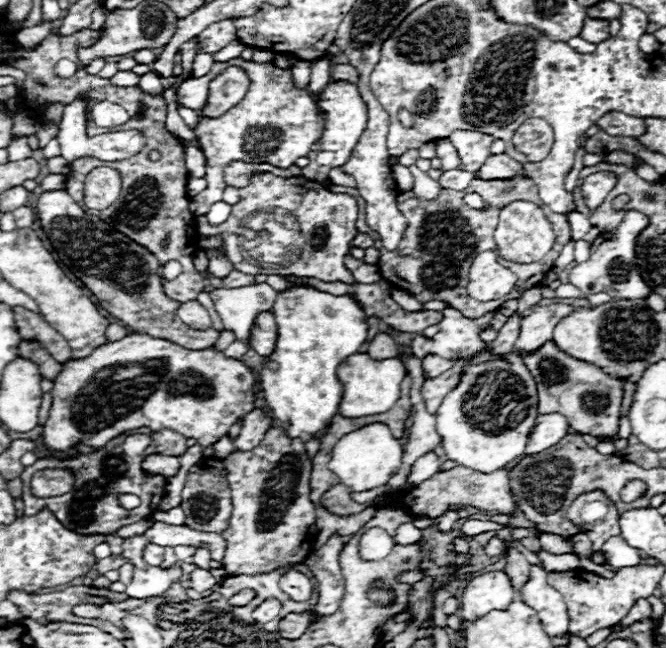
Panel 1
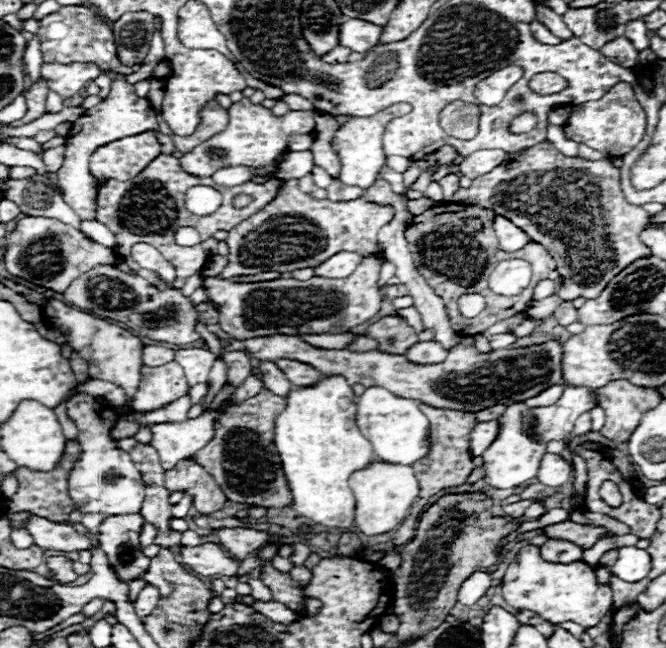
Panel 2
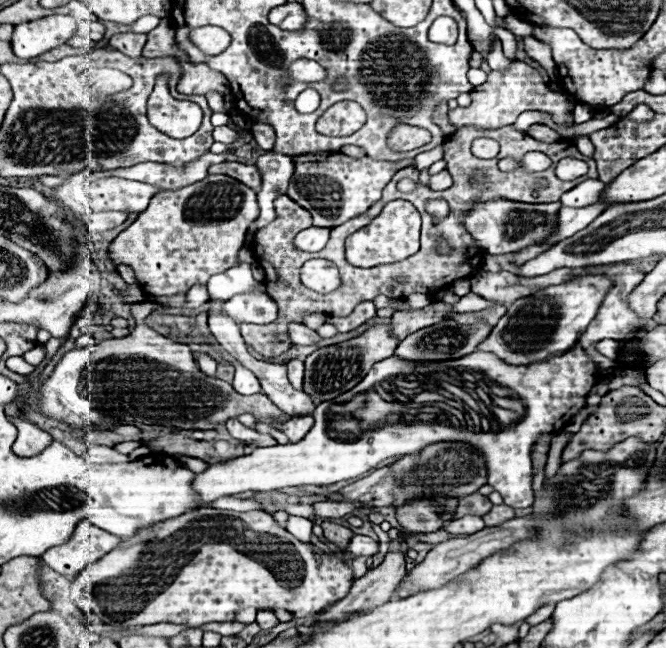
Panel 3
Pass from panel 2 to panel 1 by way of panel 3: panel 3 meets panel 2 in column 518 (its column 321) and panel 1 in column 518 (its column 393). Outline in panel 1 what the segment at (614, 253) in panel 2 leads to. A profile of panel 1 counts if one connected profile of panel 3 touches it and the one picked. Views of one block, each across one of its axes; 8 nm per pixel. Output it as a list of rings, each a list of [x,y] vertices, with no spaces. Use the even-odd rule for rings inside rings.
[[[508,154],[488,156],[488,160],[480,168],[480,172],[474,174],[474,178],[482,178],[482,180],[512,180],[516,176],[528,178],[528,174],[524,172],[524,166],[516,160],[512,160]]]

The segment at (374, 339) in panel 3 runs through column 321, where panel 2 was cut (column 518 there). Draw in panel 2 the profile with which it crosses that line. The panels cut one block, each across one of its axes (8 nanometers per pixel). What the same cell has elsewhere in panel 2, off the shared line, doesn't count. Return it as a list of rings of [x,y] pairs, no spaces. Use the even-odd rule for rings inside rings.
[[[274,334],[270,338],[252,338],[244,342],[246,352],[258,360],[298,360],[314,366],[324,376],[344,376],[348,384],[382,386],[400,398],[414,398],[428,406],[442,406],[448,410],[478,412],[494,404],[524,402],[558,384],[562,378],[562,346],[558,342],[546,342],[530,348],[494,350],[492,354],[480,354],[472,346],[472,338],[464,338],[456,350],[448,352],[440,364],[414,364],[400,354],[382,352],[350,352],[350,350],[320,350],[308,346],[300,336]]]

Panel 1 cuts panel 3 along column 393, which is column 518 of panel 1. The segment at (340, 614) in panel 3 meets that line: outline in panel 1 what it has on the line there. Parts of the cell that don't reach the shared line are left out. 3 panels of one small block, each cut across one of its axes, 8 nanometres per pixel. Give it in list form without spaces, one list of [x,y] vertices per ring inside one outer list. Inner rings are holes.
[[[506,548],[508,554],[508,564],[506,564],[506,574],[512,582],[512,588],[516,590],[516,594],[522,590],[522,586],[528,582],[528,572],[530,572],[530,562],[514,548]]]

